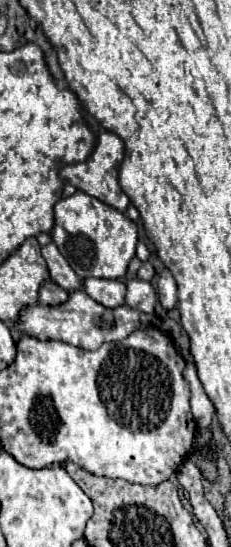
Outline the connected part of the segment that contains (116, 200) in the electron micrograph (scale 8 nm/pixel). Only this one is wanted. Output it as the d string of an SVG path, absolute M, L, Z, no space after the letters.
M98 130L98 142L94 152L84 160L84 162L76 162L76 164L66 164L60 170L60 176L70 182L72 186L76 186L78 190L102 200L104 204L110 204L112 208L126 212L130 200L128 196L122 192L120 184L118 184L118 166L124 160L124 144L122 140L114 134L114 132L106 132L106 130Z

